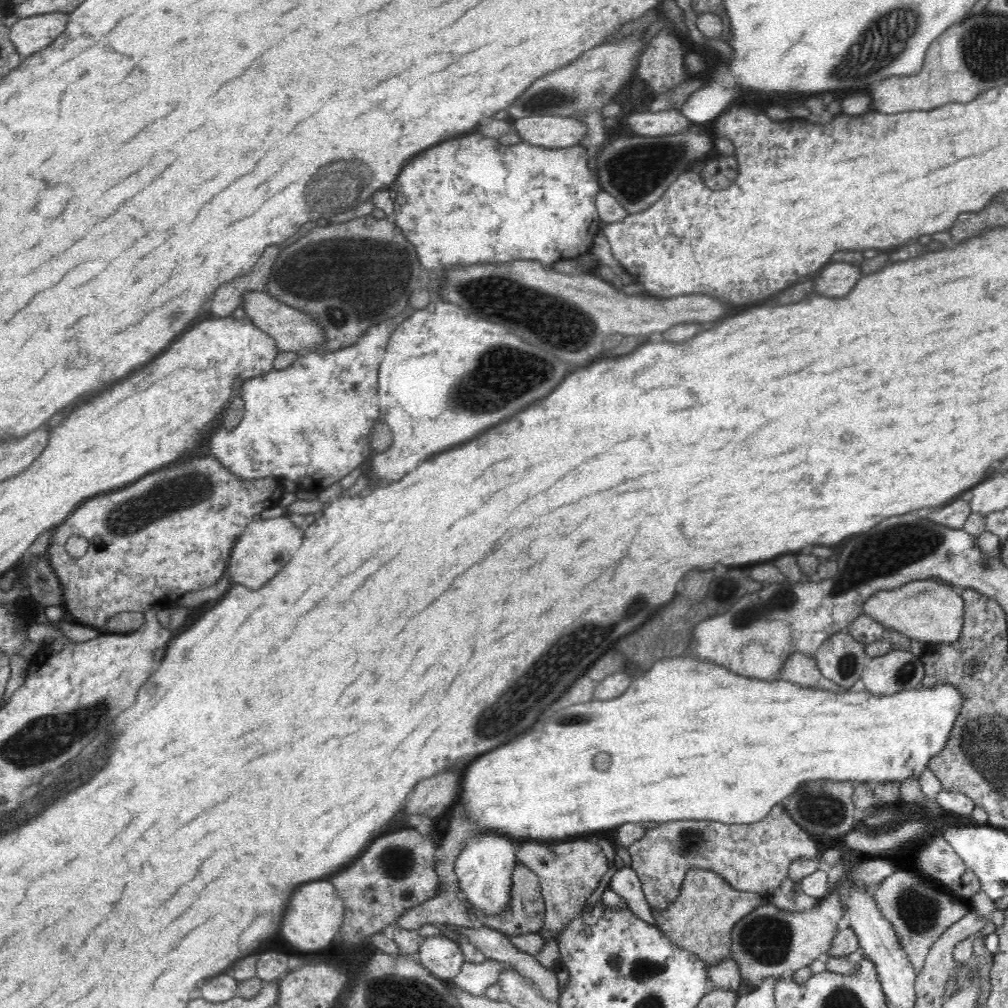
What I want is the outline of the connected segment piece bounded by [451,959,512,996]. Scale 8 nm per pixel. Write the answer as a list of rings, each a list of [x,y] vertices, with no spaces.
[[[491,959],[480,964],[466,962],[451,983],[458,985],[463,991],[480,996],[486,988],[498,983],[498,978],[511,968],[504,962]]]

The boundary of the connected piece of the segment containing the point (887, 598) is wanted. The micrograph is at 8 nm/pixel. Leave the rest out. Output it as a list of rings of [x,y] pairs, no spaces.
[[[913,580],[889,591],[878,591],[861,604],[863,614],[877,620],[886,630],[926,644],[954,643],[963,632],[965,604],[960,590],[937,581]]]

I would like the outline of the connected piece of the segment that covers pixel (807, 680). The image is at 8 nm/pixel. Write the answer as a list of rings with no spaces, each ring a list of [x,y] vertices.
[[[796,652],[790,655],[788,662],[782,666],[780,678],[793,682],[798,686],[810,686],[814,690],[830,690],[830,692],[846,692],[833,680],[826,678],[818,668],[814,657]]]

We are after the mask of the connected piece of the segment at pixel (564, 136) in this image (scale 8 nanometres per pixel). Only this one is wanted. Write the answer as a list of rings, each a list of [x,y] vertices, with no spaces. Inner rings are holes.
[[[531,116],[512,120],[512,123],[523,142],[546,148],[578,145],[588,132],[588,125],[574,117]]]

